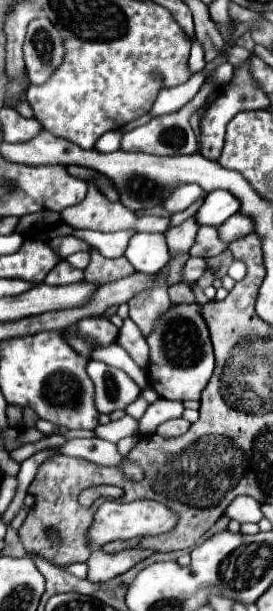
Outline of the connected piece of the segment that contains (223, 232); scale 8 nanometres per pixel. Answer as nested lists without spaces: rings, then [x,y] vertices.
[[[232,215],[230,219],[226,219],[220,227],[218,227],[218,237],[222,239],[222,243],[230,245],[232,241],[236,241],[242,235],[252,233],[252,223],[250,219],[246,219],[244,215]]]

